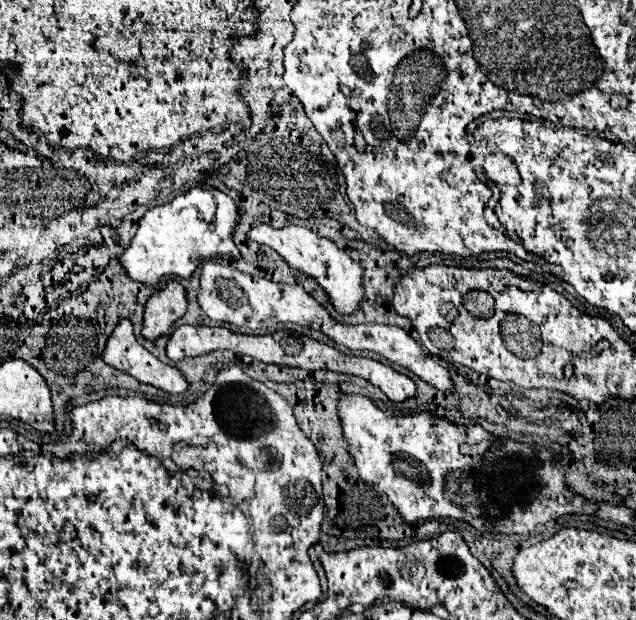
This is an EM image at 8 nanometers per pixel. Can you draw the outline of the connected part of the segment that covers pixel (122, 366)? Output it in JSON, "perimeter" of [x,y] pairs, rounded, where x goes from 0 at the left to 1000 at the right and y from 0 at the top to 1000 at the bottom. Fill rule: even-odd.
{"perimeter":[[[192,513],[192,516],[186,519],[186,526],[179,529],[179,535],[170,542],[167,561],[160,565],[160,581],[164,581],[170,590],[176,590],[176,594],[182,594],[182,597],[192,597],[192,600],[198,600],[198,603],[204,603],[204,606],[211,606],[211,610],[220,613],[223,619],[236,619],[236,623],[242,623],[242,626],[252,626],[252,629],[264,632],[264,635],[286,635],[286,632],[296,626],[292,610],[289,610],[274,590],[264,590],[264,587],[252,584],[242,571],[236,571],[236,568],[214,548],[208,519],[198,516],[198,513]]]}

